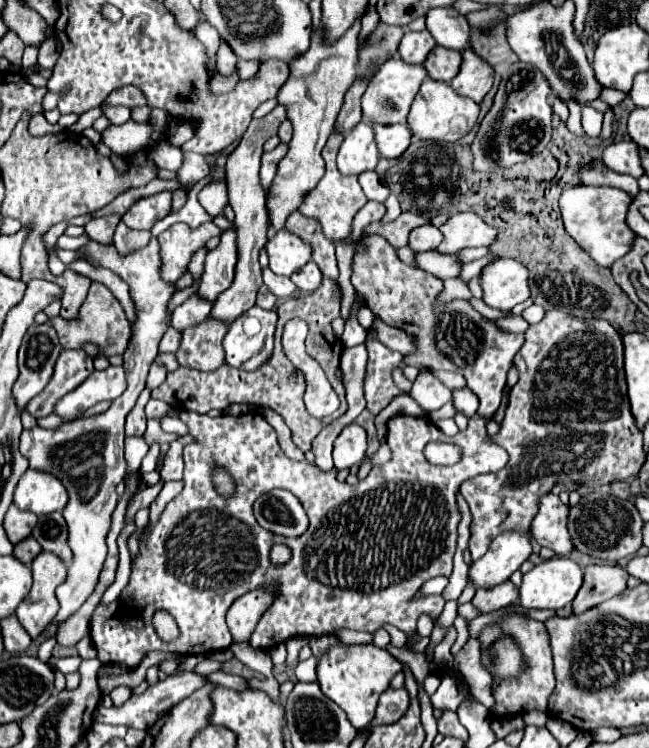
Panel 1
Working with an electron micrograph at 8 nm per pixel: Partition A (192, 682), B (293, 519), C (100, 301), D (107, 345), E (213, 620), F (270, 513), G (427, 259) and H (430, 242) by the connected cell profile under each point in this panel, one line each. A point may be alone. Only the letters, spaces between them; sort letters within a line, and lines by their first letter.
A
B F
C D
E
G
H

